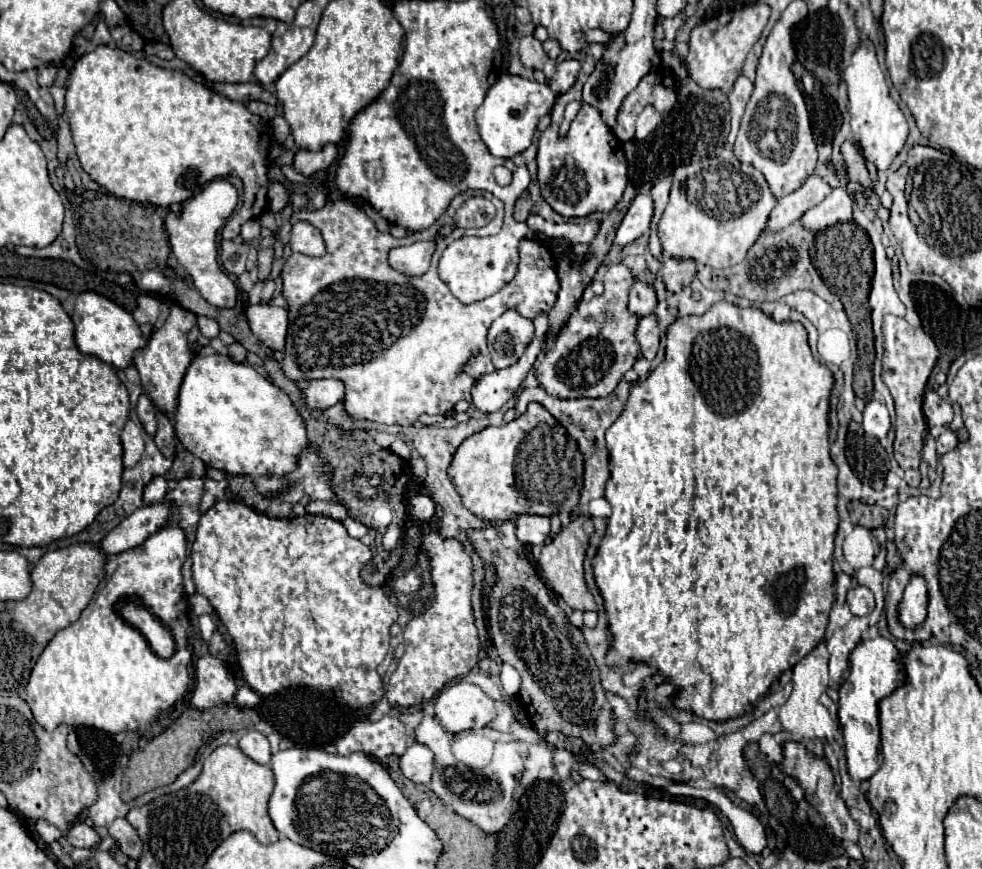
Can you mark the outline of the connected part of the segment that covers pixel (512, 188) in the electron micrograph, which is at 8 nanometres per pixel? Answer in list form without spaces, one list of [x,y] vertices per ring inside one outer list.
[[[494,158],[494,166],[498,166],[498,164],[506,166],[514,174],[514,182],[504,188],[506,214],[504,214],[504,226],[502,226],[502,230],[496,236],[463,236],[457,239],[456,242],[452,242],[444,250],[444,258],[440,258],[440,264],[438,264],[438,274],[440,274],[442,282],[450,288],[450,292],[462,304],[472,304],[472,302],[484,300],[484,298],[492,296],[494,292],[498,292],[504,284],[508,284],[514,278],[516,266],[518,266],[518,242],[530,234],[530,230],[528,230],[526,224],[520,224],[520,222],[516,222],[512,218],[514,202],[528,188],[530,174],[528,174],[526,166],[516,166],[508,158]]]

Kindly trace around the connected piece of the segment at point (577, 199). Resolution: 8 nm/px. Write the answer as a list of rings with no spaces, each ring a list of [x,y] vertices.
[[[582,54],[580,58],[582,58],[582,70],[578,74],[578,80],[566,94],[560,94],[556,98],[556,104],[550,112],[552,124],[540,134],[538,156],[536,156],[542,196],[558,214],[566,218],[588,216],[592,212],[610,212],[626,188],[626,172],[628,172],[622,142],[602,122],[600,112],[596,108],[582,104],[580,112],[570,124],[568,134],[564,138],[558,136],[558,126],[564,116],[564,106],[572,100],[582,100],[582,86],[590,76],[590,72],[594,70],[594,58],[590,54]]]

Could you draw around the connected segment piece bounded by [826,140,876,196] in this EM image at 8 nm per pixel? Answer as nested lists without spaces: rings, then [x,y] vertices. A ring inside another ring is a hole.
[[[846,140],[846,142],[840,146],[840,152],[842,152],[842,156],[844,156],[844,168],[834,166],[830,160],[826,162],[826,166],[828,166],[828,168],[834,168],[836,172],[844,172],[850,182],[858,182],[858,184],[862,186],[864,196],[870,196],[870,194],[874,192],[874,184],[876,184],[876,182],[872,180],[872,176],[870,176],[870,172],[868,172],[868,168],[866,168],[866,160],[864,160],[864,156],[860,154],[858,146],[856,146],[854,142]]]

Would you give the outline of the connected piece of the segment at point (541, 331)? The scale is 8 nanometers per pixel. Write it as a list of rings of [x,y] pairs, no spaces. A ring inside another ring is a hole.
[[[540,312],[534,318],[534,326],[536,326],[536,336],[534,336],[532,344],[526,348],[524,356],[514,366],[504,368],[504,370],[494,370],[492,374],[486,374],[474,382],[472,404],[482,414],[490,414],[490,412],[500,410],[514,396],[514,392],[522,384],[526,372],[532,368],[532,364],[534,364],[534,360],[546,340],[548,314]]]

